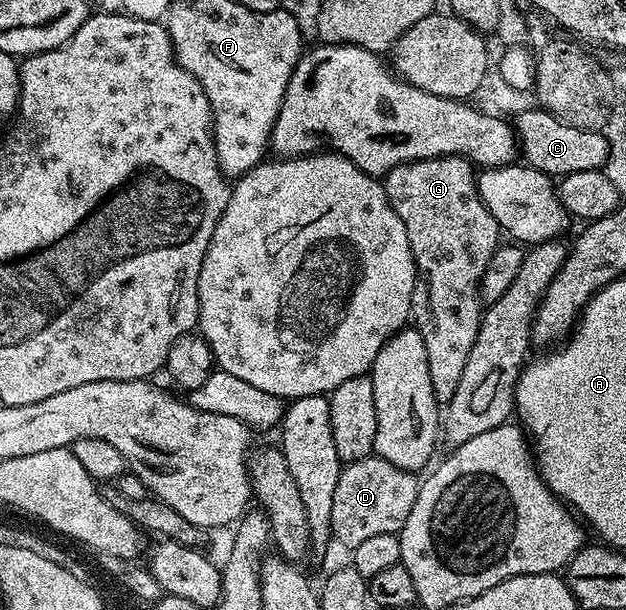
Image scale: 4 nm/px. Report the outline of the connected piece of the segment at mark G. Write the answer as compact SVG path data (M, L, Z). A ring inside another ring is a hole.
M462 156L414 160L389 170L381 183L393 210L397 210L397 218L405 226L405 234L409 234L415 259L410 323L425 342L433 394L445 406L453 398L469 350L477 342L479 283L489 258L493 258L501 243L501 229L479 197L476 165Z

